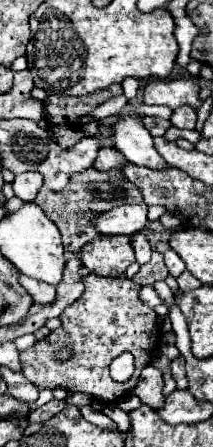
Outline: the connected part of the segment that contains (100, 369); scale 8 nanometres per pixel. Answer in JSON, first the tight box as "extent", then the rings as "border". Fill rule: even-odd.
{"extent":[20,273,160,403],"border":[[[94,273],[82,277],[86,289],[78,301],[74,301],[66,311],[60,315],[62,325],[46,335],[44,339],[36,341],[30,349],[20,353],[22,373],[28,381],[32,381],[38,389],[66,389],[68,393],[88,393],[98,401],[116,403],[128,391],[132,391],[138,383],[140,371],[152,363],[152,357],[158,351],[160,331],[156,329],[156,311],[144,305],[138,297],[140,285],[132,283],[130,279],[118,277],[108,279]],[[60,347],[70,347],[74,357],[60,363],[54,361],[52,355]],[[130,351],[134,355],[136,371],[132,379],[126,383],[116,383],[110,379],[108,365],[120,353]]]}

